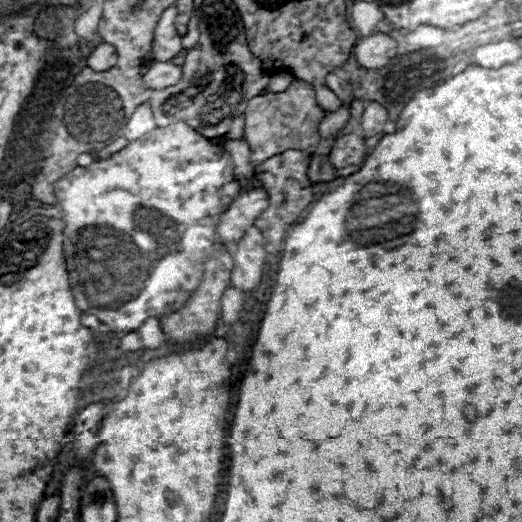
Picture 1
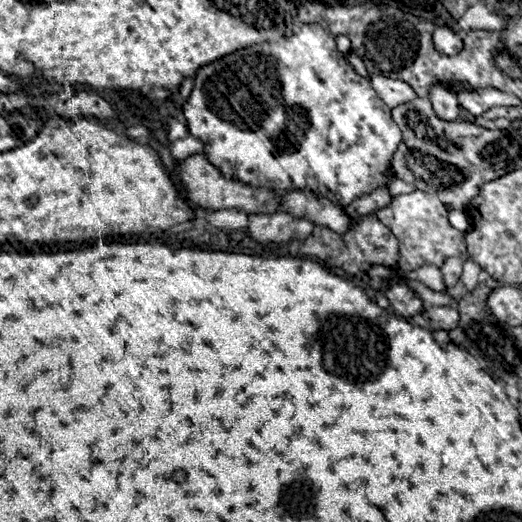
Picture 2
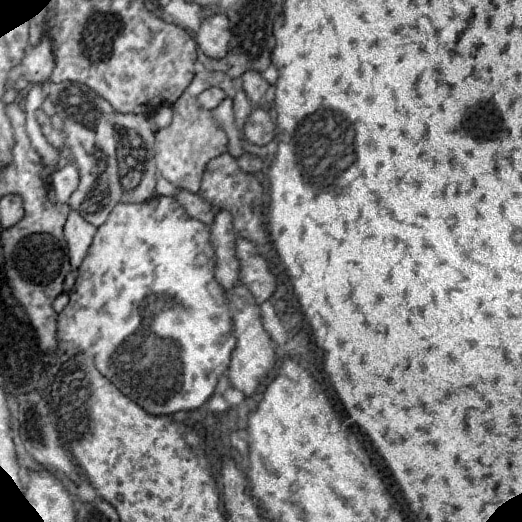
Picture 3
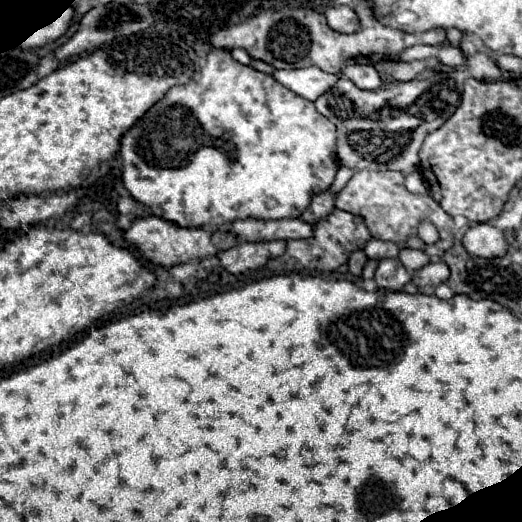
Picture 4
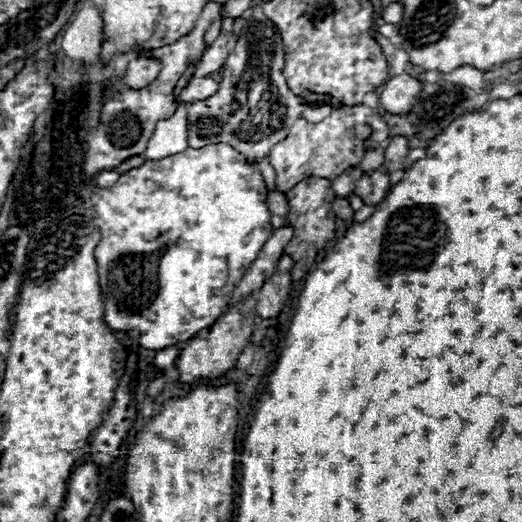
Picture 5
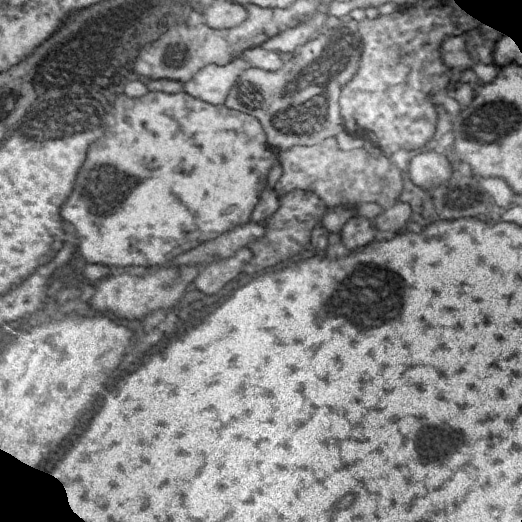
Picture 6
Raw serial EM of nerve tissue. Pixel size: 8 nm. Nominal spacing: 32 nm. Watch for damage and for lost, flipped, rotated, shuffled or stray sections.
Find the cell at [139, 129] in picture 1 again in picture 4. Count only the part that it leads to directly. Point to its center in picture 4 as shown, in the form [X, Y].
[310, 83]

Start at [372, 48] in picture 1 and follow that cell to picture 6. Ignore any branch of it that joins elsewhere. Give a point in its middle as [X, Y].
[430, 170]

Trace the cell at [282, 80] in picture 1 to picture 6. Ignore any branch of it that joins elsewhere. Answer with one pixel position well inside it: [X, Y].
[345, 141]

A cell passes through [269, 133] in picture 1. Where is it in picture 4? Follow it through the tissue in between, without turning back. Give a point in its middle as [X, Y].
[389, 212]

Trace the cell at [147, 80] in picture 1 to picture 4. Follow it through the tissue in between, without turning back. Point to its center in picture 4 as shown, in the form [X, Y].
[365, 78]

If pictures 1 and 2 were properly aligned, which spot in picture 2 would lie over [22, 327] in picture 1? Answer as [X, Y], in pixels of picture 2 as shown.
[168, 18]

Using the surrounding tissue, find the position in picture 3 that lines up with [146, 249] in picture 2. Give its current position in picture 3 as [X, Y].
[334, 376]

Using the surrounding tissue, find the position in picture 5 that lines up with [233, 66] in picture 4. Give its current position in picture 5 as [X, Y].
[112, 188]

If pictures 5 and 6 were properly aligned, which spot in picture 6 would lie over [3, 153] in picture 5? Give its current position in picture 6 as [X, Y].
[61, 11]

